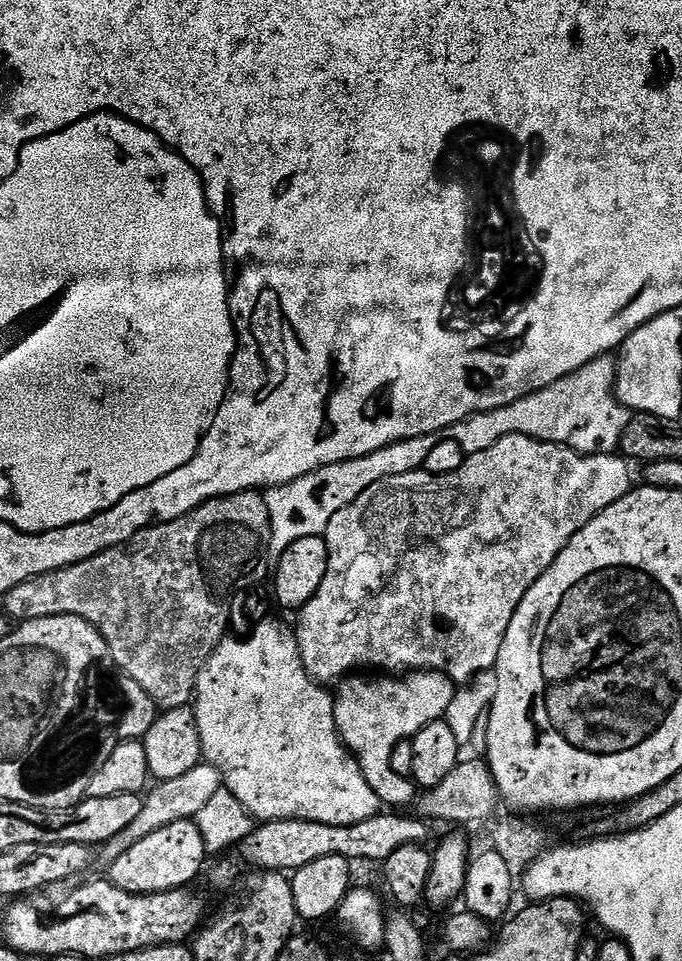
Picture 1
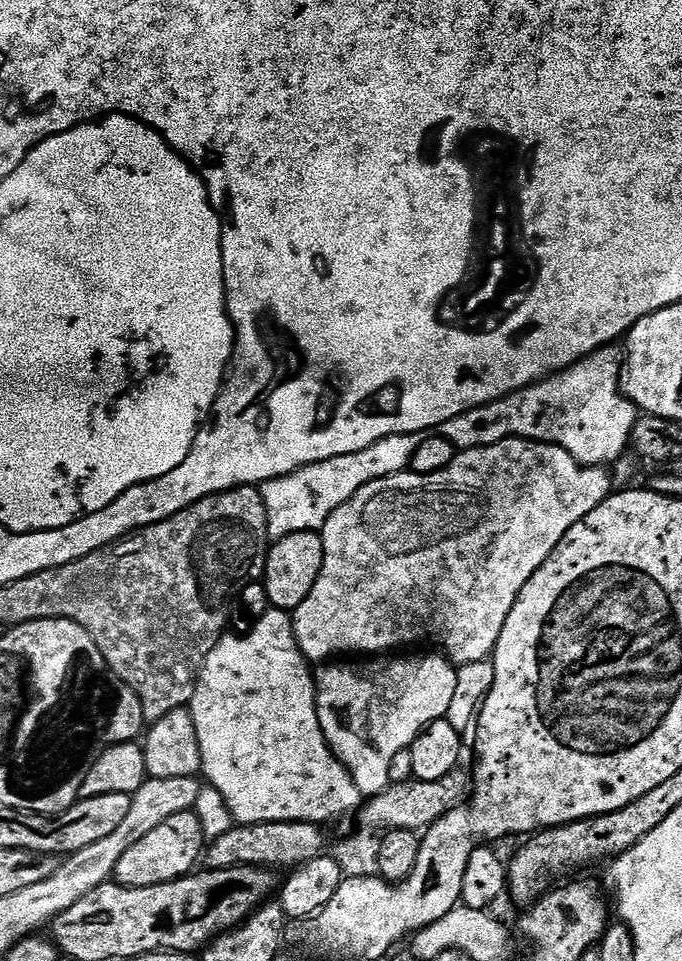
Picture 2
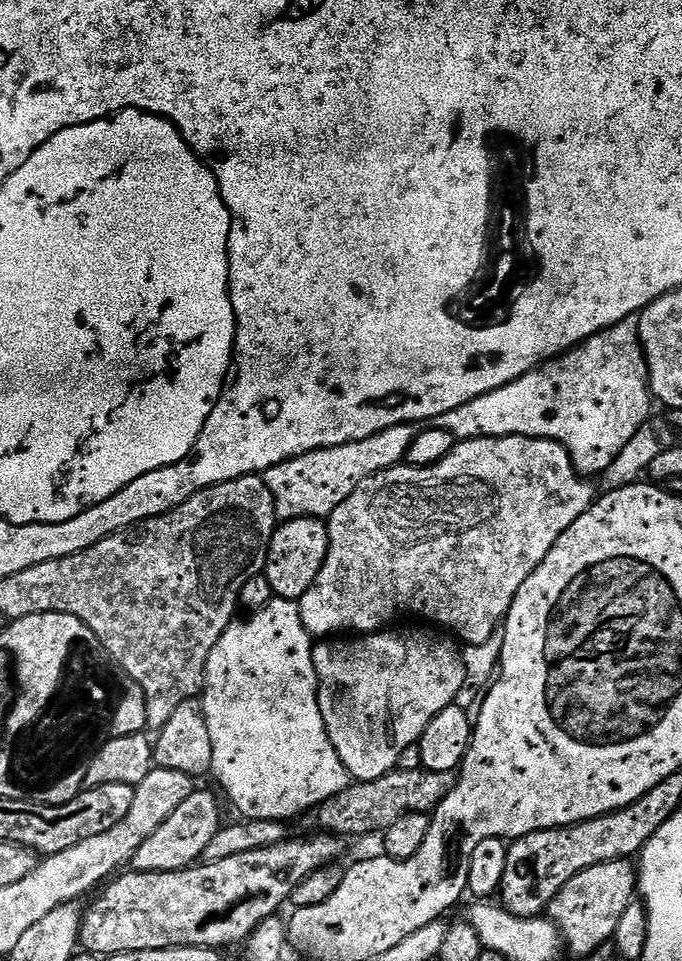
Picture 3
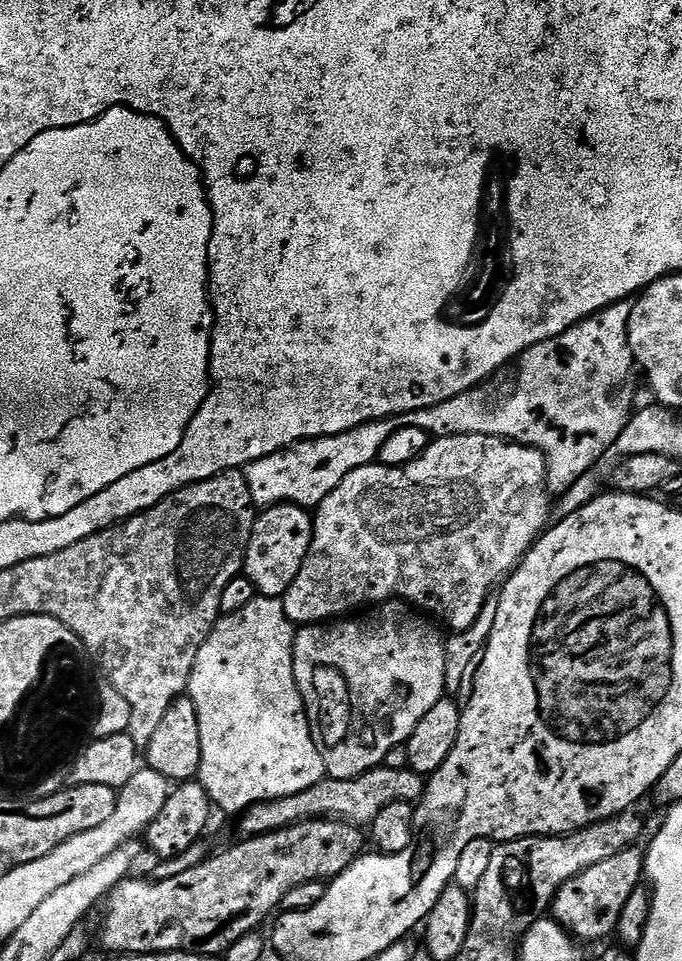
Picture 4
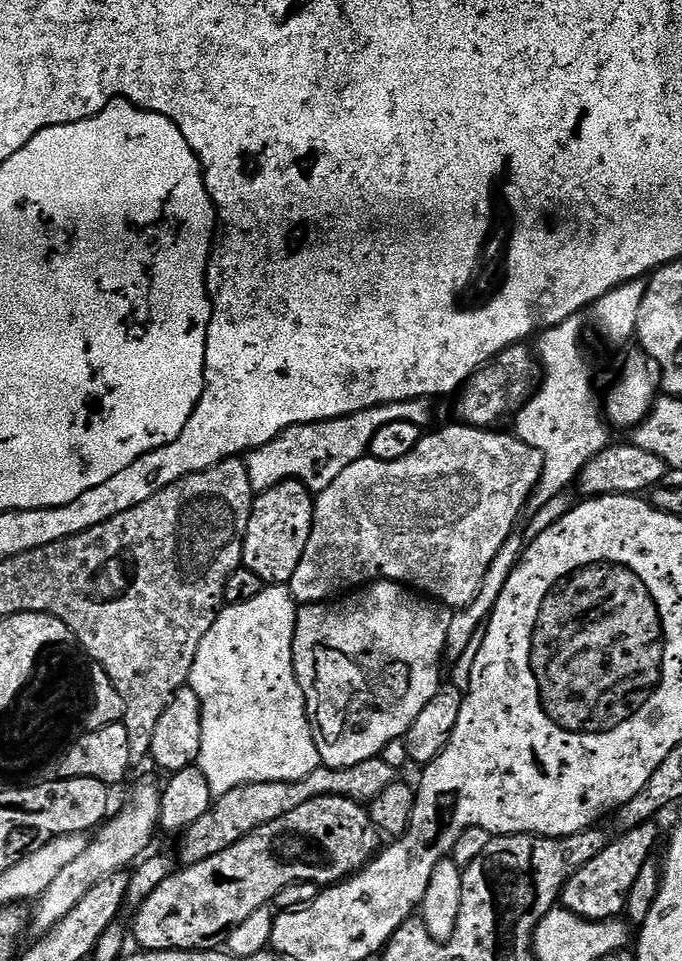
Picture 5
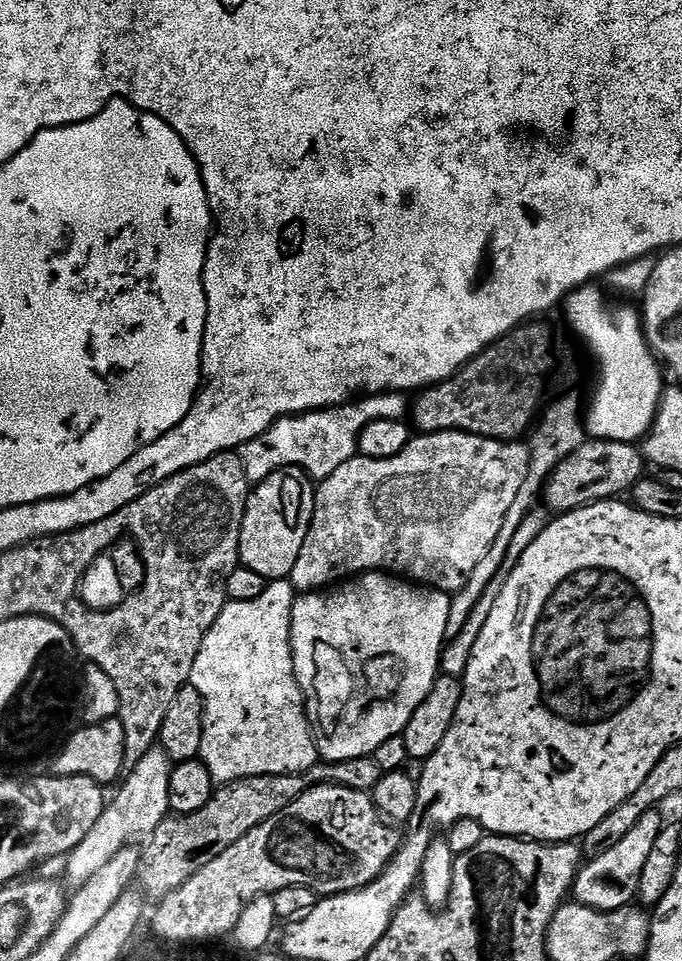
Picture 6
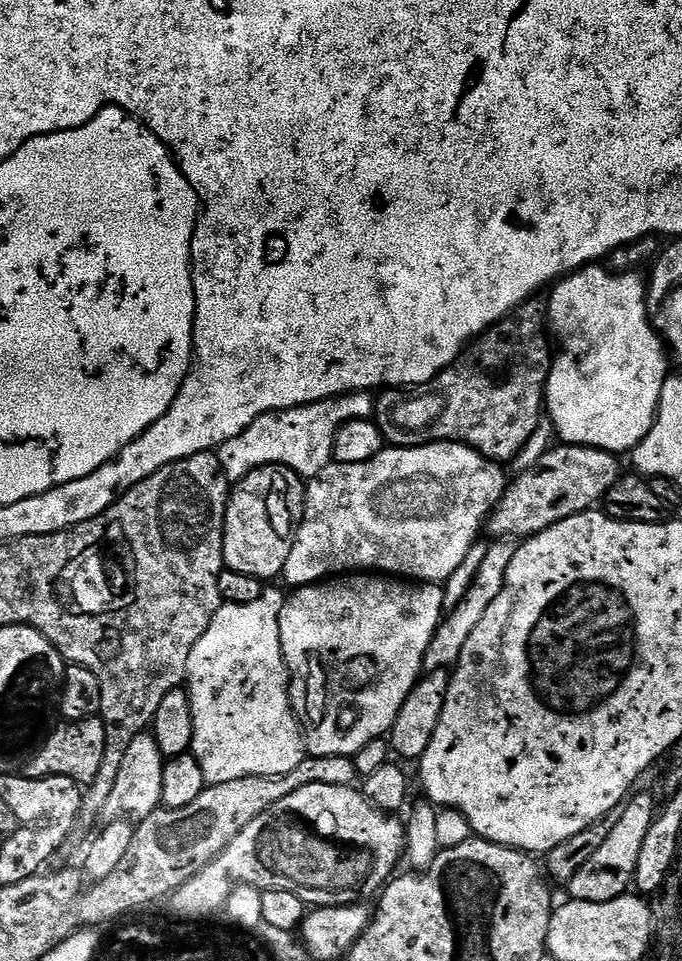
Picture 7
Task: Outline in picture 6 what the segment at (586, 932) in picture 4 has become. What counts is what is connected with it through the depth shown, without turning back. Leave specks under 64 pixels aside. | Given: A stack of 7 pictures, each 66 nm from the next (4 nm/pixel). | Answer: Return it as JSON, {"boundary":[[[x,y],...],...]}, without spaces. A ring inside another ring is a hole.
{"boundary":[[[627,800],[618,810],[612,811],[603,824],[613,829],[612,837],[616,840],[614,846],[610,846],[610,850],[602,854],[591,857],[581,867],[576,874],[575,882],[572,883],[571,895],[575,903],[584,907],[596,908],[598,911],[616,911],[629,907],[637,899],[642,872],[650,856],[650,850],[653,849],[659,832],[663,830],[663,820],[657,807],[641,814],[640,800]]]}

